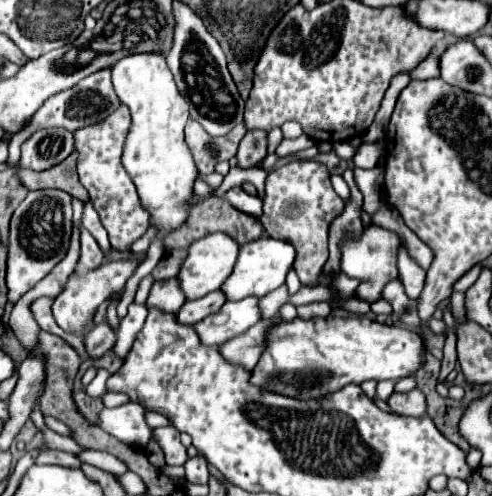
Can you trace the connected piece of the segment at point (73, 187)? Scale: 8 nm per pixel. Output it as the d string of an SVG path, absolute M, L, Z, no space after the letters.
M72 153L58 167L52 167L52 169L42 171L42 173L22 169L22 171L18 171L18 179L28 191L60 189L60 191L66 191L68 195L72 195L80 201L88 201L88 193L84 191L84 187L78 181L78 175L76 175L76 153Z

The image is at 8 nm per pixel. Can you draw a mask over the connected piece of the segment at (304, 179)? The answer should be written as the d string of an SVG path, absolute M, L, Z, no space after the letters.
M300 159L276 167L268 173L262 201L264 207L260 221L266 229L266 235L292 243L298 253L294 271L298 273L302 285L316 285L318 275L328 261L328 227L344 207L344 201L332 189L328 169L322 163Z

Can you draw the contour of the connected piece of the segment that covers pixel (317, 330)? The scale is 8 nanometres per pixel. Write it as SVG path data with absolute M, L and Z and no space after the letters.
M328 315L328 317L316 317L316 319L308 319L308 321L304 321L304 319L296 319L292 323L282 321L280 327L274 327L268 333L268 351L264 351L258 365L254 367L252 383L258 387L264 387L268 391L288 395L288 397L316 399L316 397L332 393L348 383L360 385L362 381L368 381L368 379L398 381L398 379L414 375L420 367L424 367L424 363L426 363L426 343L418 333L408 331L404 327L370 321L366 317Z

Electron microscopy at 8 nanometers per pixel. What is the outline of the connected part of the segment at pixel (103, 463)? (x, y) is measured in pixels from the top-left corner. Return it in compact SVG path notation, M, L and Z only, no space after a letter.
M84 451L78 455L80 461L86 461L86 463L92 463L104 471L110 471L110 473L116 473L116 475L122 475L128 471L128 465L124 461L120 461L118 457L110 455L110 453L102 453L102 451Z

